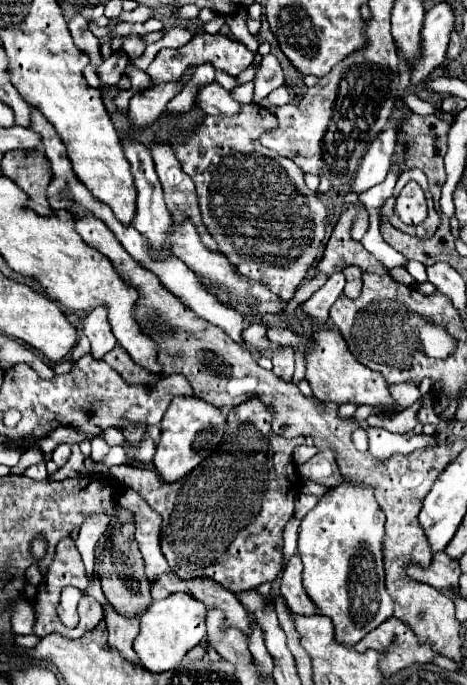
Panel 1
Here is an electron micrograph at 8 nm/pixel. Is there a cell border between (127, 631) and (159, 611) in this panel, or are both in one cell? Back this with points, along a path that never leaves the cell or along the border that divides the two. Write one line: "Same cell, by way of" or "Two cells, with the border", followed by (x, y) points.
Two cells, with the border (139, 618), (140, 631), (137, 635), (137, 638), (135, 639), (135, 642), (133, 643), (133, 649), (135, 649), (137, 655), (139, 656), (140, 664)

